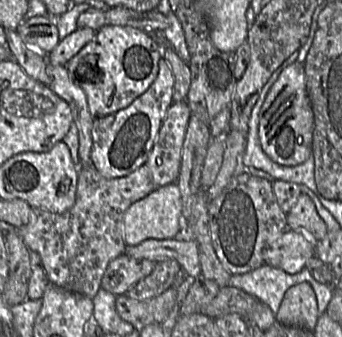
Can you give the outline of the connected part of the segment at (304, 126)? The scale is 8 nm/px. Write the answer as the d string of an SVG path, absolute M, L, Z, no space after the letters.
M296 61L287 66L271 86L259 112L258 137L265 154L274 162L285 166L296 166L312 155L314 114L306 91L305 65Z

